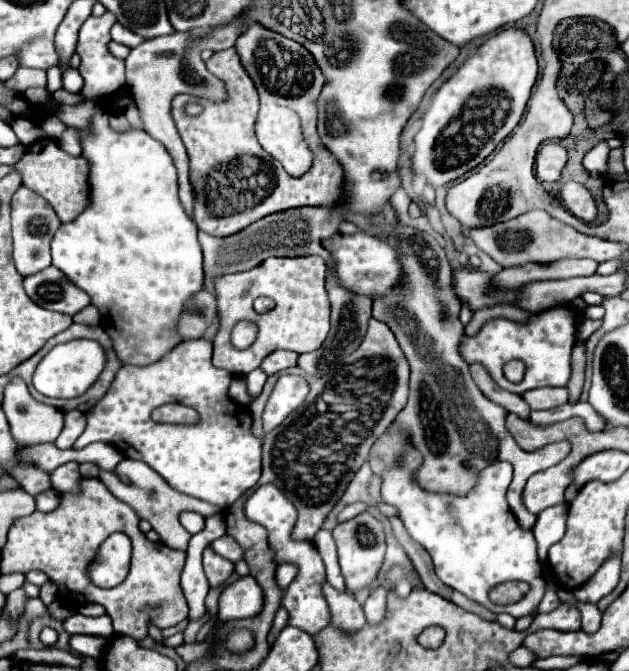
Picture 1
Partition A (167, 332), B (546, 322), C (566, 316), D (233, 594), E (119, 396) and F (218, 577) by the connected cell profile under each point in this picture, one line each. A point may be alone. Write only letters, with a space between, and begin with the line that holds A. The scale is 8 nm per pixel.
A
B C
D
E
F

